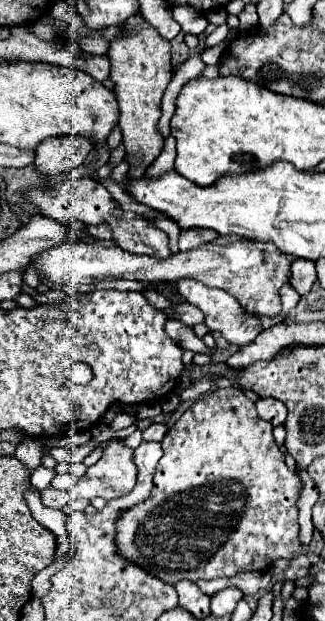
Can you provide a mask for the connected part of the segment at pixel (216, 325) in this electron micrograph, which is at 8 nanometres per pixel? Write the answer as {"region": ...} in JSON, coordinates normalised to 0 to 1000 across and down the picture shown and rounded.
{"region":[[[551,449],[545,452],[545,469],[551,475],[563,475],[588,491],[612,494],[631,507],[631,523],[643,527],[643,533],[680,533],[686,543],[705,549],[705,552],[723,552],[723,556],[766,556],[809,530],[803,530],[803,520],[785,507],[766,507],[742,498],[742,491],[692,469],[680,465],[649,465],[625,456],[612,456],[606,449]]]}

